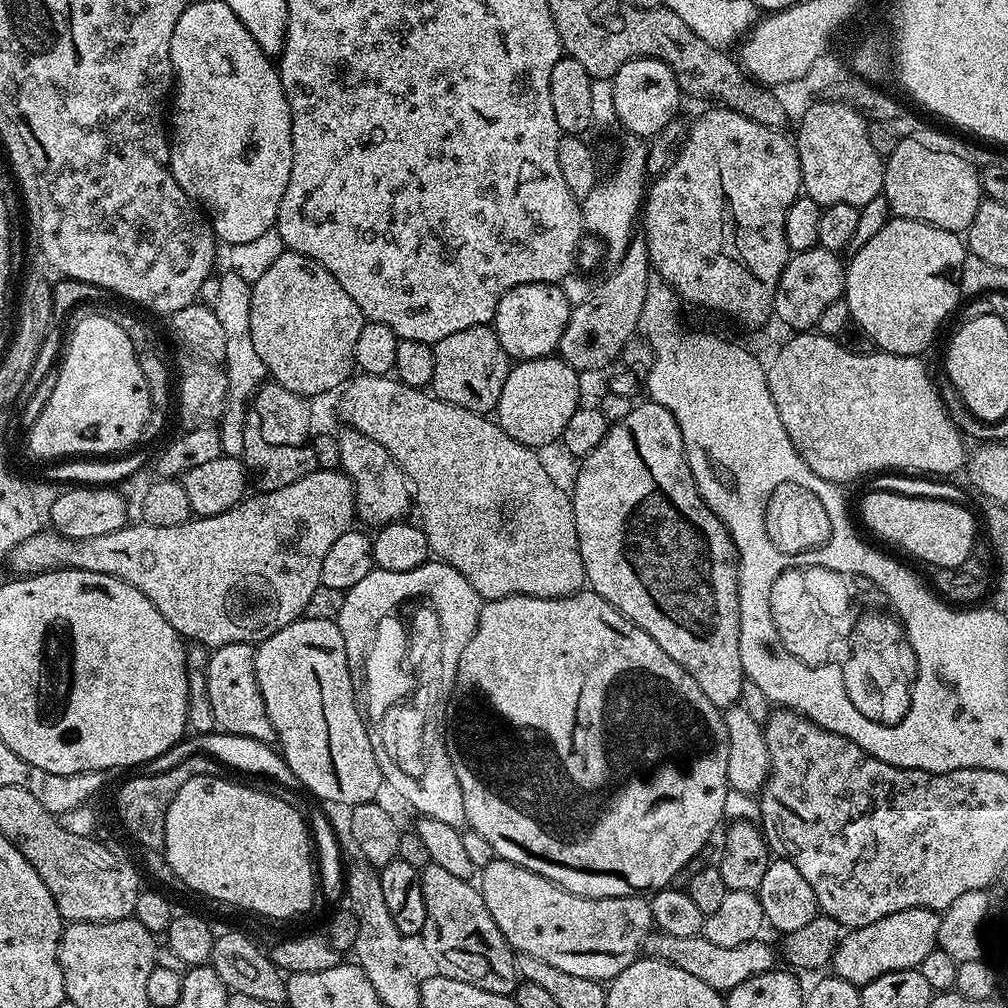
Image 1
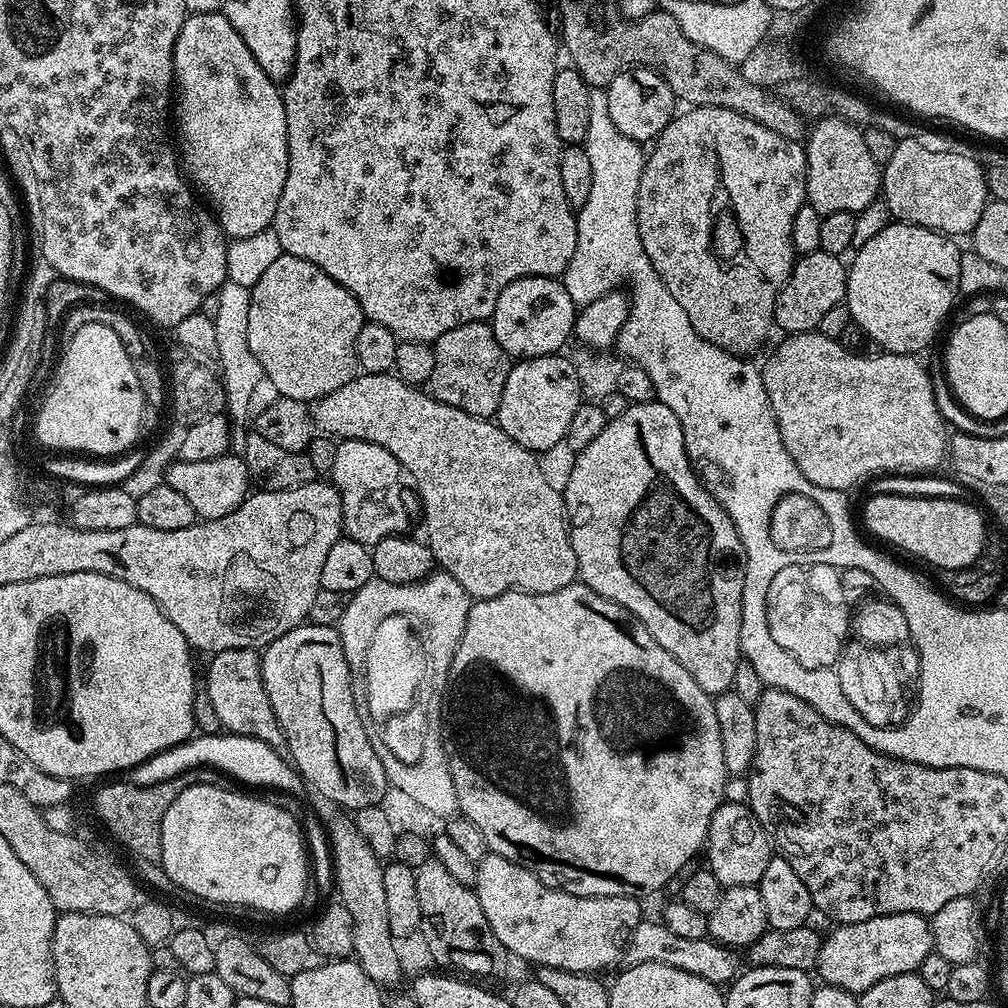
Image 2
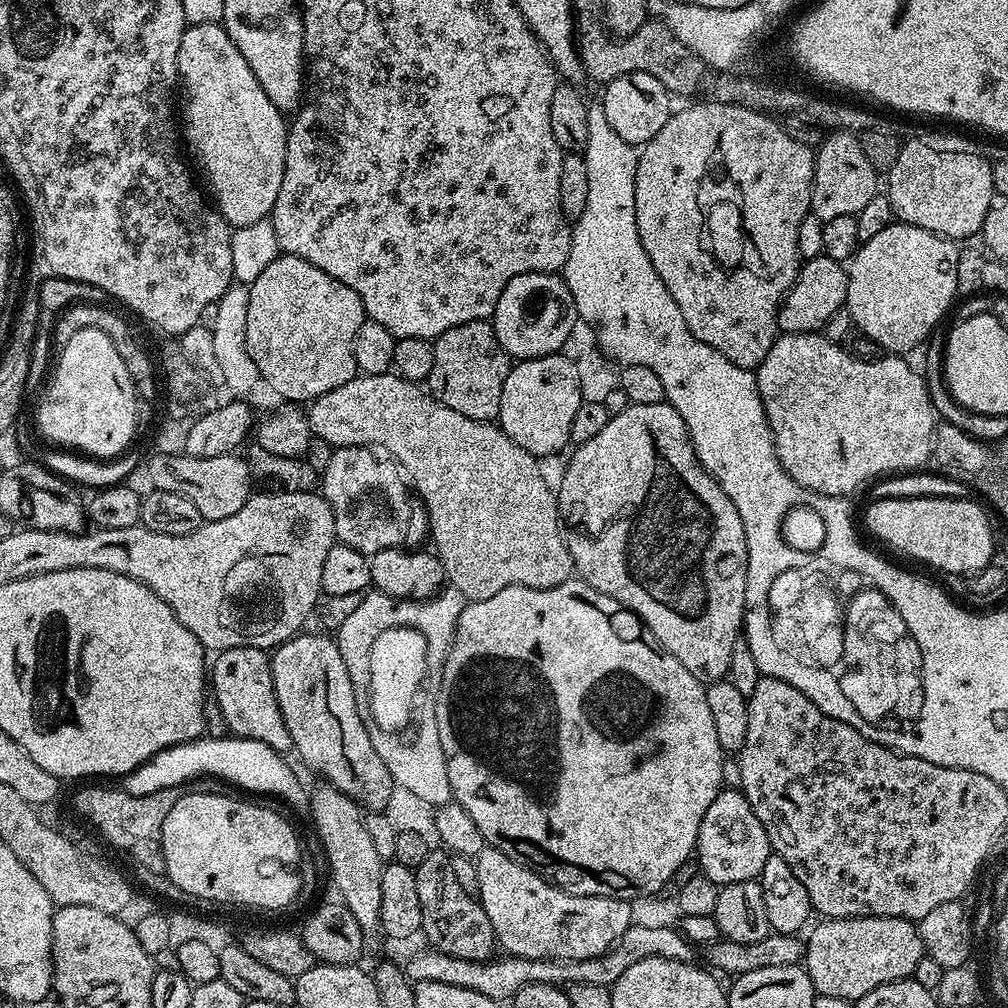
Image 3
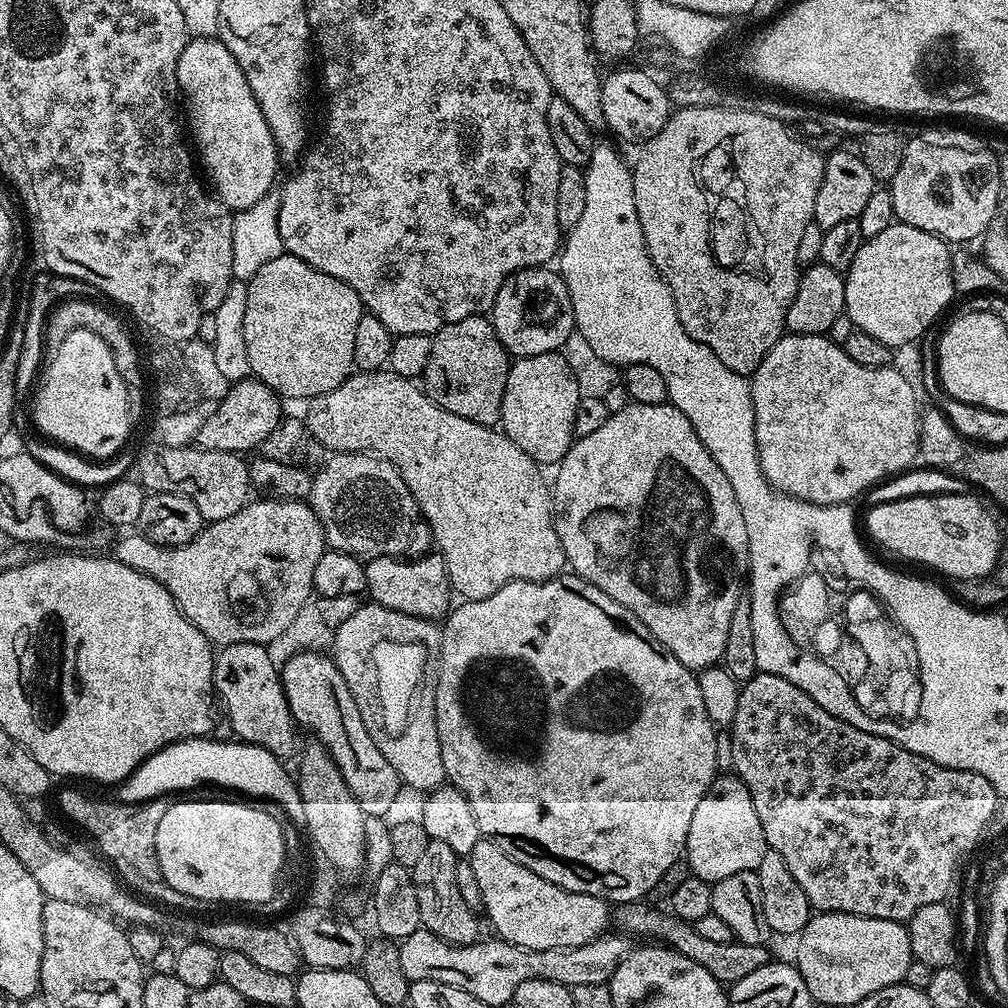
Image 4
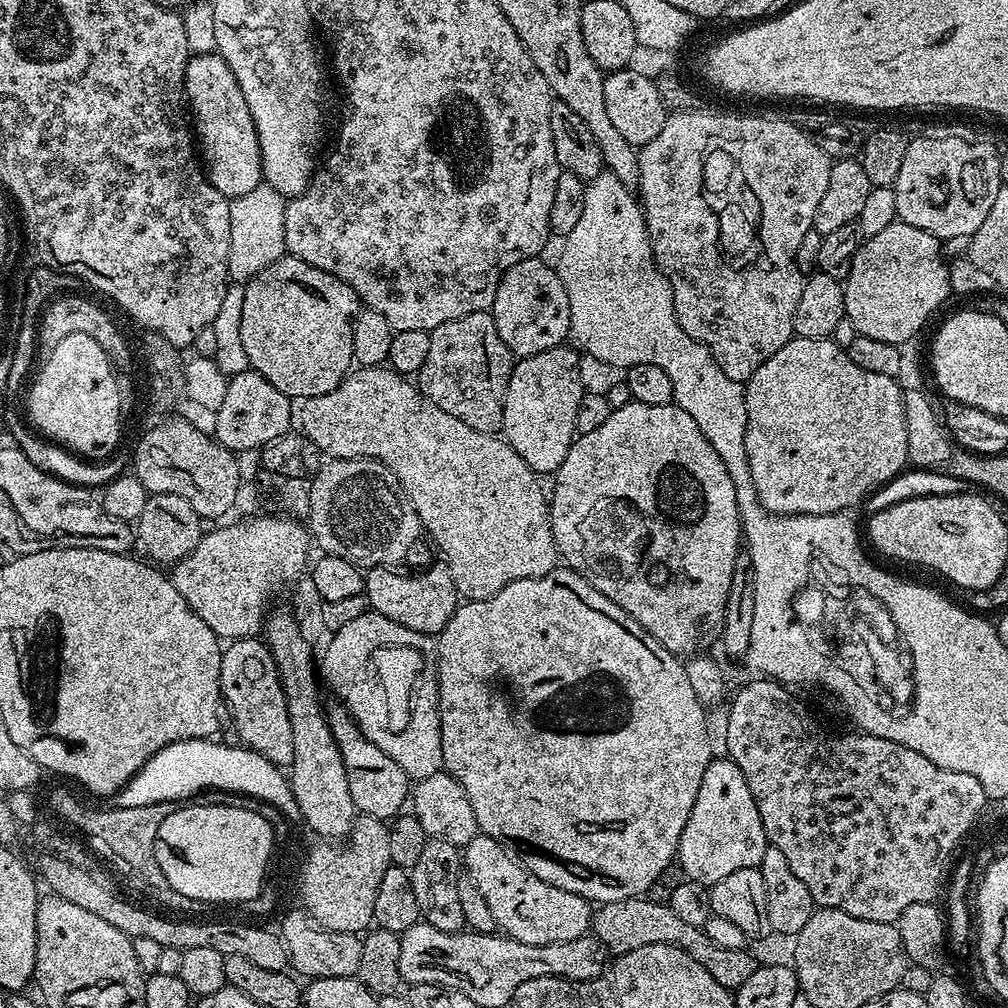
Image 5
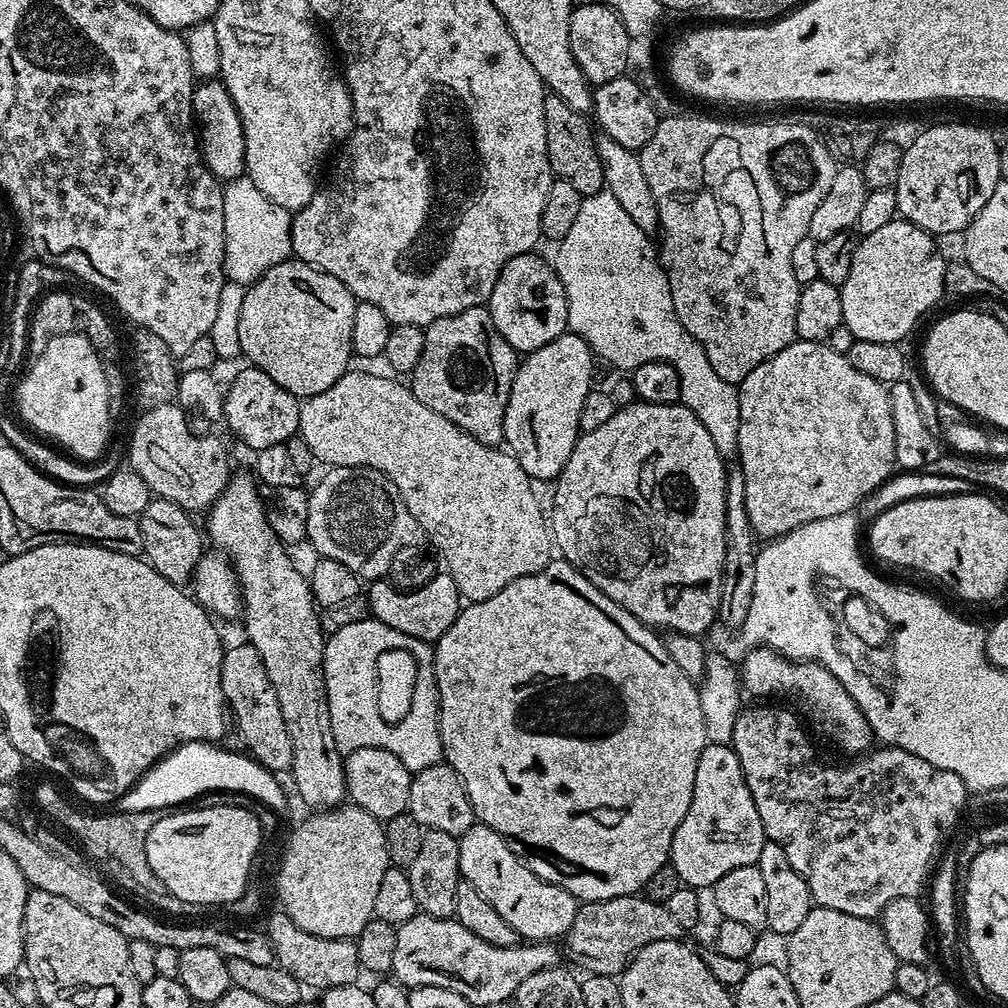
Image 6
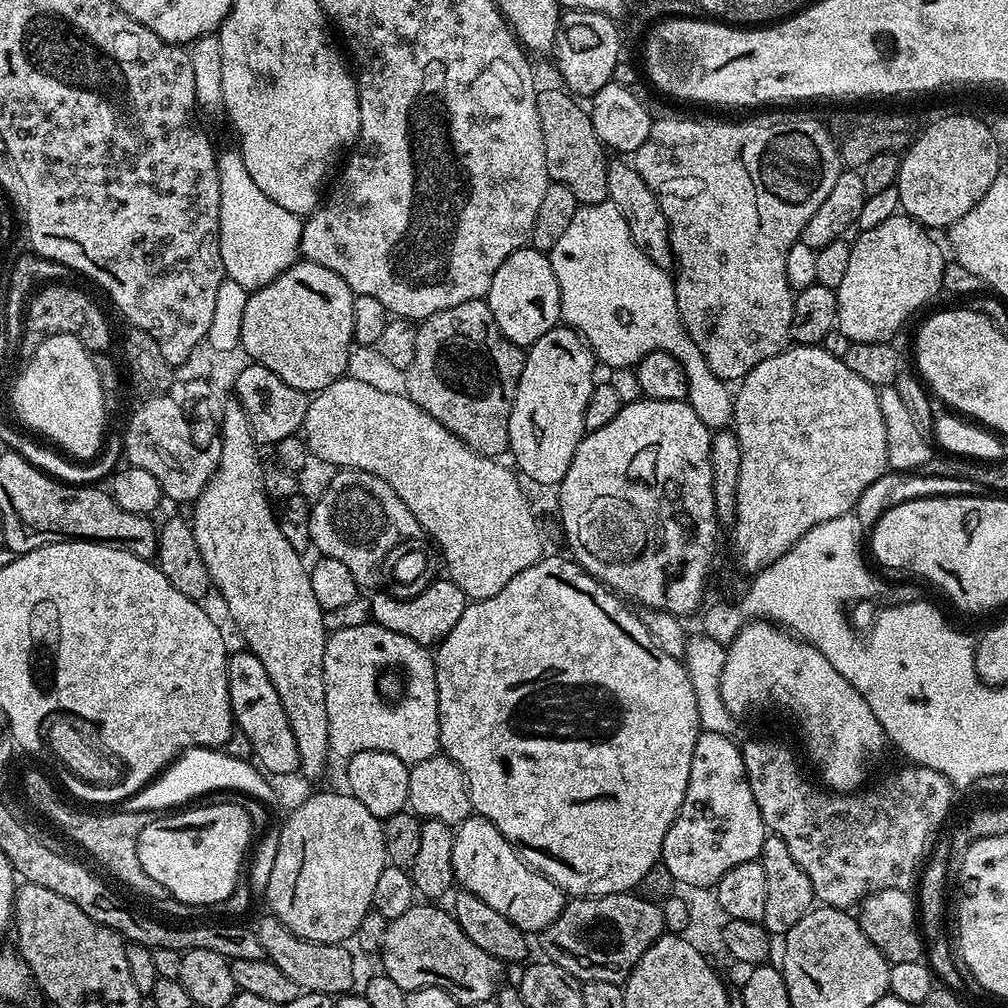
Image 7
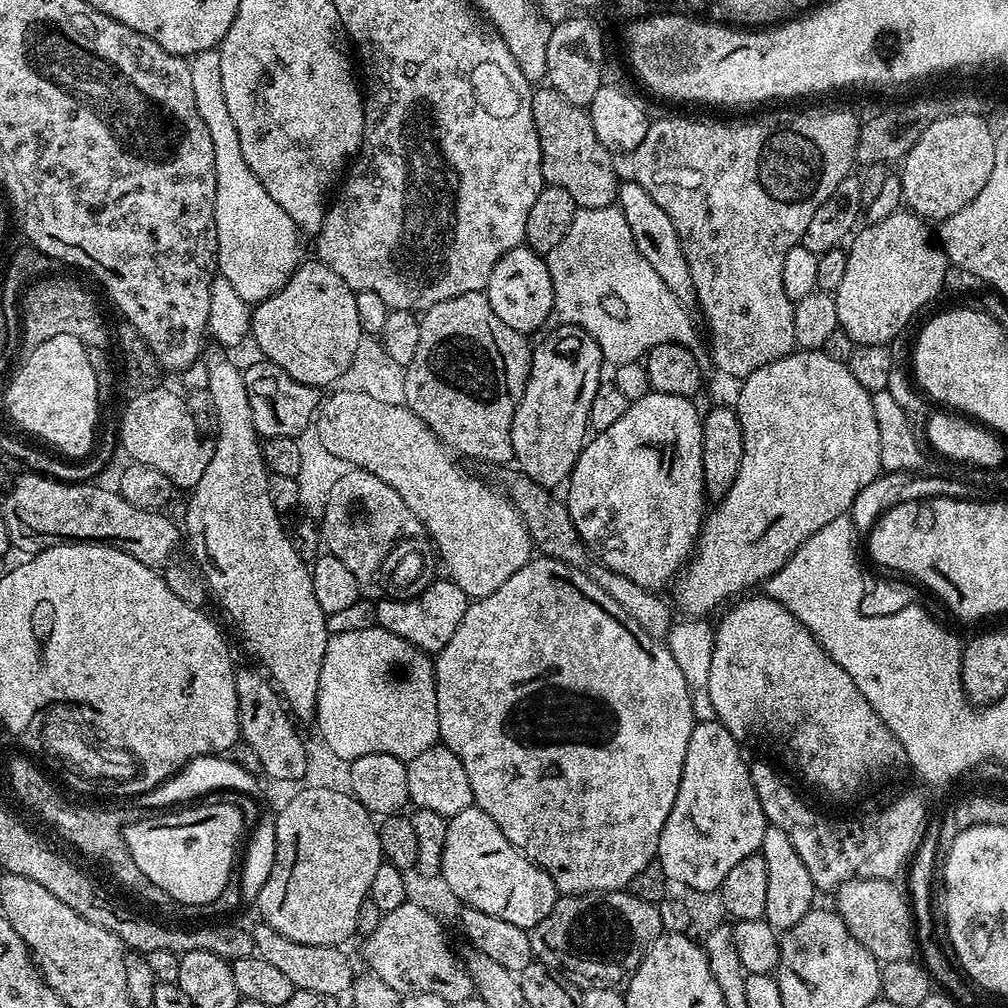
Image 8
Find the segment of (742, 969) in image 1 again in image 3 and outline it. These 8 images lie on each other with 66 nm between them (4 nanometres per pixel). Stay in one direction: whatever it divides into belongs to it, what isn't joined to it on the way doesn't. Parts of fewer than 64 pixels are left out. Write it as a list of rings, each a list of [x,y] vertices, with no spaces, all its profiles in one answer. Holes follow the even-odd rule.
[[[634,922],[616,939],[611,948],[594,958],[581,960],[523,960],[520,956],[507,954],[501,955],[501,960],[463,960],[435,950],[427,951],[409,958],[408,966],[406,965],[409,981],[450,982],[450,986],[466,986],[466,990],[478,990],[478,994],[486,994],[486,998],[508,1002],[523,984],[530,982],[561,986],[587,982],[593,986],[611,989],[612,985],[618,982],[618,978],[622,978],[622,974],[626,974],[626,970],[630,970],[634,962],[642,962],[642,958],[670,958],[674,962],[689,962],[693,959],[694,948],[675,927]]]

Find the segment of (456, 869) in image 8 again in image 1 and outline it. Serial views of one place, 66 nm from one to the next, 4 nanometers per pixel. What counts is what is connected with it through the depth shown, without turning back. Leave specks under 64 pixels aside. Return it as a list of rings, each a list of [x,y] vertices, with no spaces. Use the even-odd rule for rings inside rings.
[[[493,858],[486,867],[479,869],[478,887],[482,894],[482,898],[486,902],[486,910],[490,910],[490,918],[494,918],[498,930],[502,930],[502,934],[506,938],[506,942],[509,946],[517,953],[525,952],[534,958],[542,958],[542,962],[550,962],[550,966],[558,966],[558,970],[566,970],[566,974],[575,974],[578,978],[590,978],[591,980],[599,980],[601,982],[612,981],[618,974],[622,974],[622,970],[626,970],[626,966],[630,966],[635,960],[641,959],[646,938],[649,932],[653,931],[654,928],[652,922],[652,905],[643,895],[602,896],[599,898],[579,896],[573,892],[568,892],[564,888],[559,888],[555,882],[547,880],[545,876],[534,874],[530,870],[526,870],[522,866],[518,866],[509,860]]]

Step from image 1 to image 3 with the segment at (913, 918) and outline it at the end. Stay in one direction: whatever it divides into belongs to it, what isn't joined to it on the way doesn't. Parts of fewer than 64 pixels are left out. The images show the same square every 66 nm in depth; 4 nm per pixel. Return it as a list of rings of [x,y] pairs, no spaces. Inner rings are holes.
[[[859,916],[841,920],[824,918],[819,922],[821,924],[806,936],[802,967],[808,971],[814,990],[821,996],[842,998],[849,1002],[858,1001],[870,994],[870,990],[878,990],[878,986],[886,986],[895,980],[909,979],[914,966],[918,966],[920,959],[926,955],[920,929],[910,920],[885,916]]]

